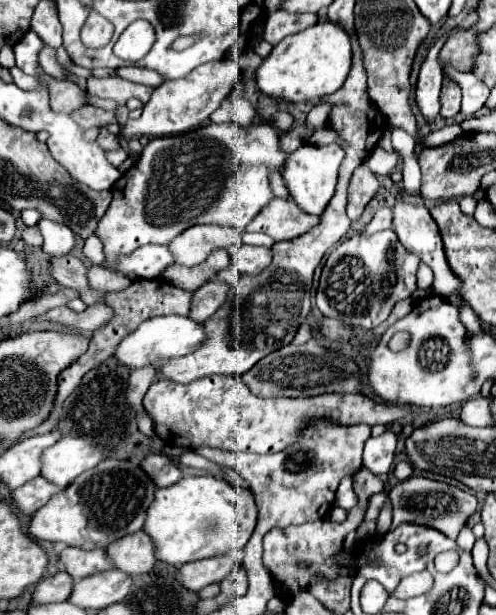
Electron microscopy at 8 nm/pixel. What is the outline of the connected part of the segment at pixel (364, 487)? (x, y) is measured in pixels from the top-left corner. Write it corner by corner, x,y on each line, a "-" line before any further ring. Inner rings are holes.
361,469
355,473
353,477
353,489
357,493
359,503
347,513
347,519
343,523
333,523
333,521
315,521
315,523
305,523
299,527
287,527
287,529
271,529
265,537
263,537
263,565
269,571
269,575
275,579
275,583
279,585
281,597
291,599
295,597
295,593
303,593
303,589
309,589
311,579
319,573
323,573
323,577
327,577
329,581
335,581
335,577
339,577
339,553
343,551
343,541
347,537
347,533
357,531
357,527
361,525
361,521
365,519
367,513
367,503
369,497
375,493
383,493
383,481
369,473
369,469
-
301,563
307,563
307,567
303,569

